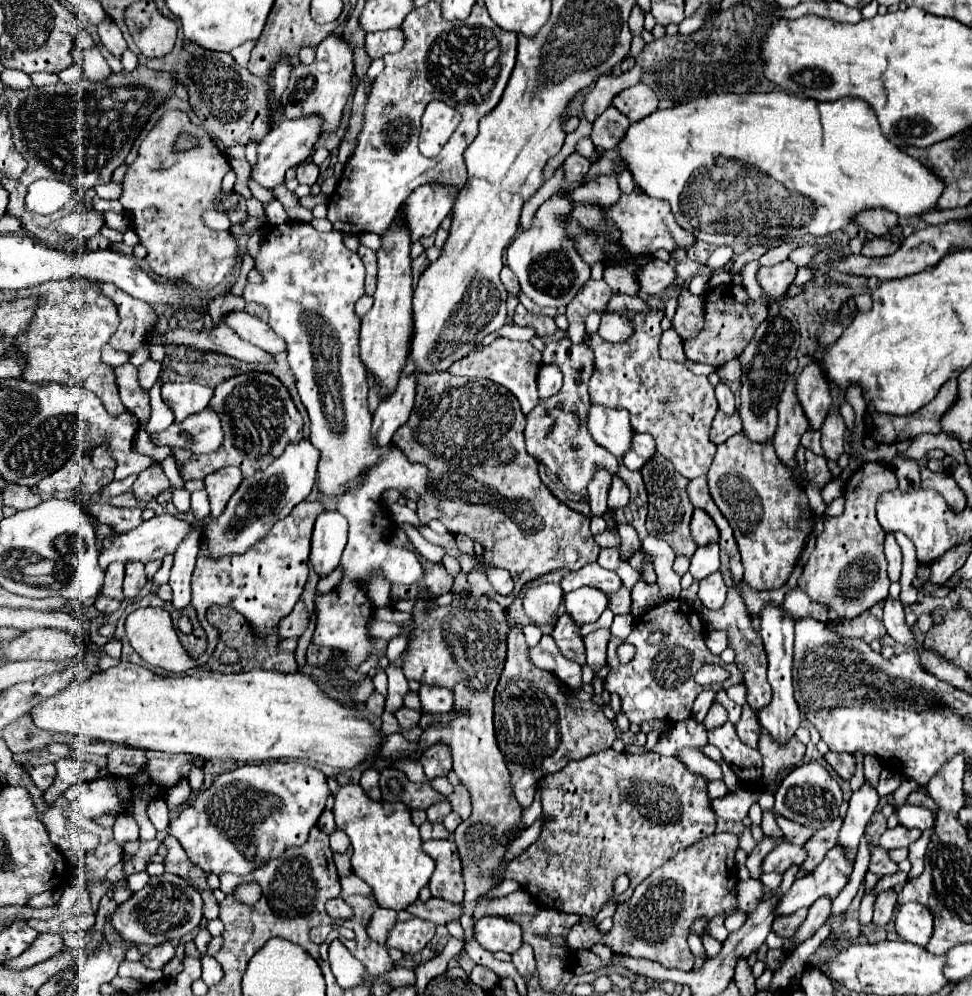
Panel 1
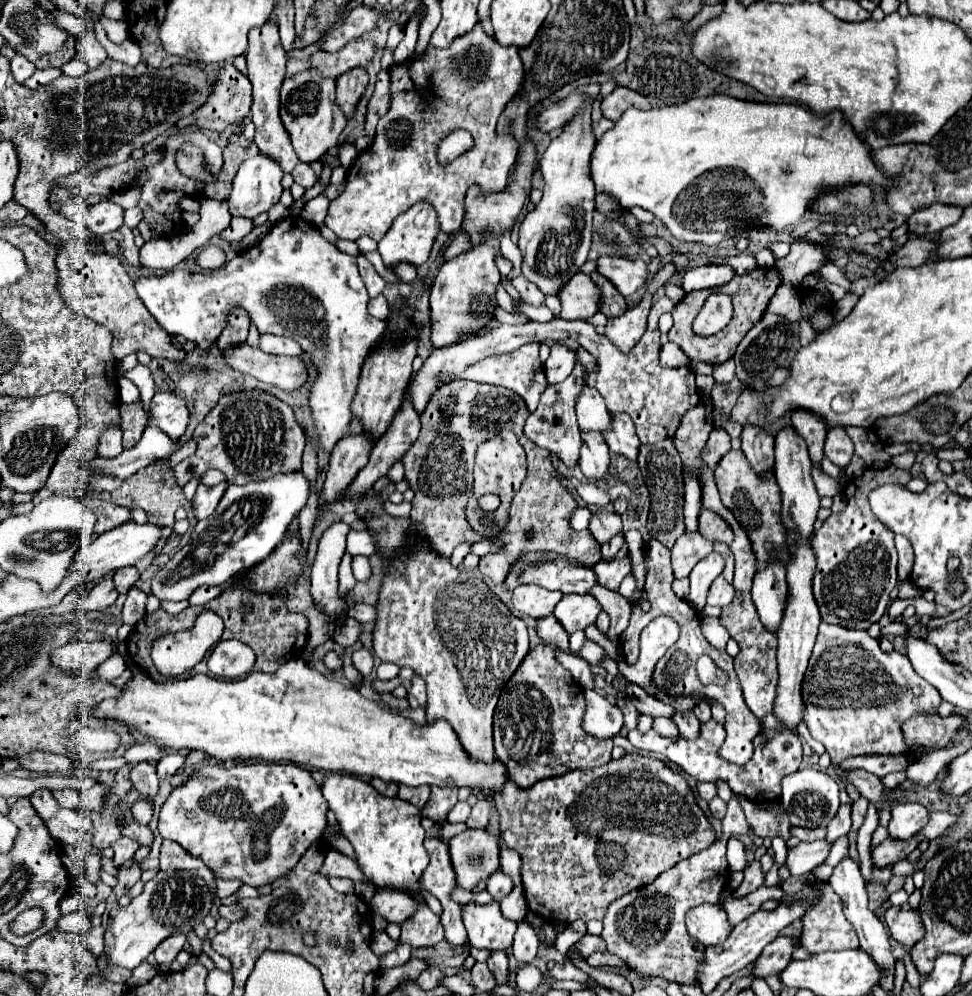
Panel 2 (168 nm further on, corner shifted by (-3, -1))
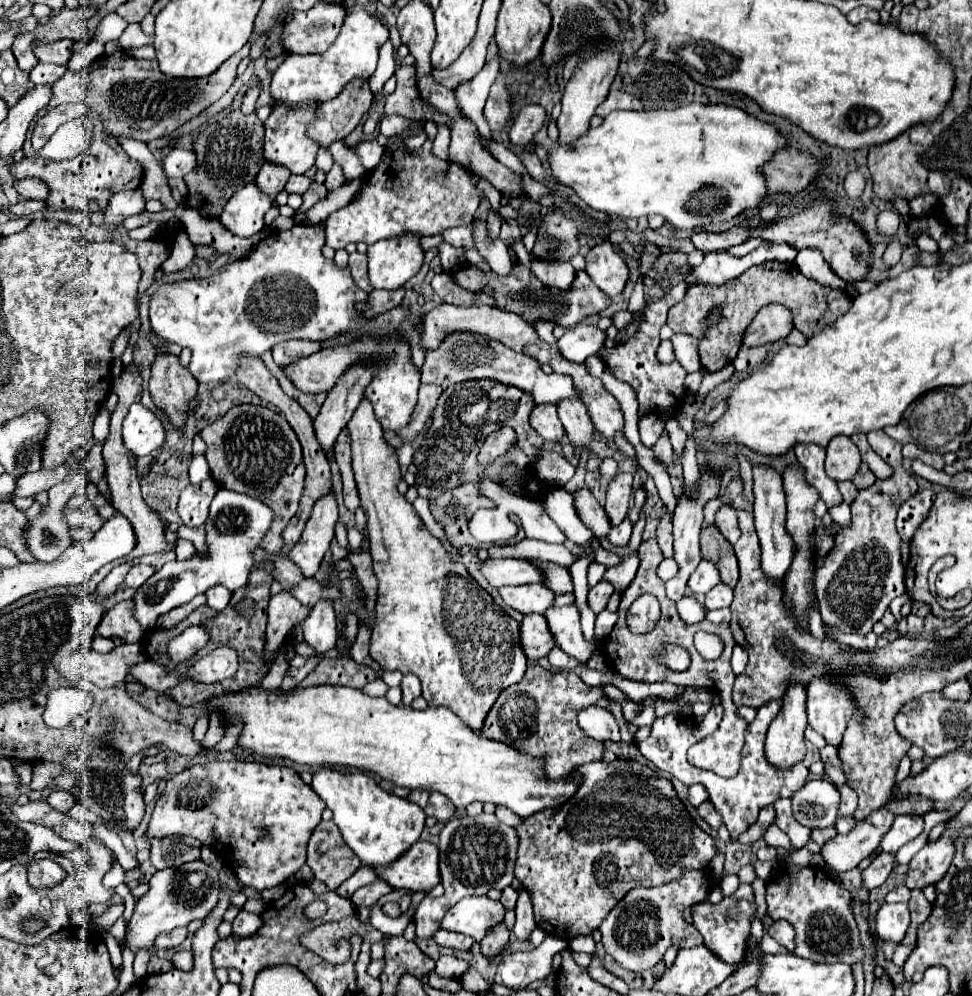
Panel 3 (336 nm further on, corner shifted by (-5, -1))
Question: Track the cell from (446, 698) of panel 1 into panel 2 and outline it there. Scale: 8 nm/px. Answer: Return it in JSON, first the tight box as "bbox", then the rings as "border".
{"bbox":[406,675,426,707],"border":[[[414,675],[412,677],[412,683],[410,683],[410,689],[408,689],[408,695],[406,695],[410,707],[426,707],[426,685],[422,681],[420,675]]]}

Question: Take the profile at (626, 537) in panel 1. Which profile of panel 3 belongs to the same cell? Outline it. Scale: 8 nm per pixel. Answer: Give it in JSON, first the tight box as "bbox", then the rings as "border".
{"bbox":[588,579,614,615],"border":[[[602,579],[602,581],[600,581],[596,587],[592,587],[590,593],[588,593],[588,605],[590,605],[590,609],[598,615],[598,613],[606,607],[606,603],[608,603],[608,599],[610,599],[612,593],[614,593],[614,585],[612,585],[610,581]]]}

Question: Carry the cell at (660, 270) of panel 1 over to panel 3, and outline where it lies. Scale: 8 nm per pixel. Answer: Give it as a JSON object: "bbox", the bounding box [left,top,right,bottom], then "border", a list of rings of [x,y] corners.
{"bbox":[586,241,630,297],"border":[[[604,241],[592,247],[590,253],[586,255],[586,273],[606,295],[616,297],[624,291],[630,269],[624,257],[620,257],[612,249],[612,243]]]}

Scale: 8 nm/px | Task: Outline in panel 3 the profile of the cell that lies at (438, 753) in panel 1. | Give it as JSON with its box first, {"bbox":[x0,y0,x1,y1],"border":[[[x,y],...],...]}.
{"bbox":[424,793,456,823],"border":[[[430,793],[430,799],[428,799],[428,805],[424,811],[426,811],[426,815],[436,817],[440,823],[450,821],[456,813],[456,809],[448,801],[448,797],[442,797],[442,793]]]}

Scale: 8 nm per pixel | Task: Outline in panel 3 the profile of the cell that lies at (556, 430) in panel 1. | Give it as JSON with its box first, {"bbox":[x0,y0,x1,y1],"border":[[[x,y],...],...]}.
{"bbox":[530,403,566,441],"border":[[[548,403],[536,405],[530,413],[530,425],[546,441],[562,441],[566,435],[558,419],[556,405],[548,405]]]}

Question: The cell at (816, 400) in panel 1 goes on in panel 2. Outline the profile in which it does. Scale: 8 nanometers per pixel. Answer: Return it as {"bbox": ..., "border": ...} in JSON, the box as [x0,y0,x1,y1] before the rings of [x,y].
{"bbox":[792,411,826,467],"border":[[[796,411],[796,413],[792,413],[792,427],[806,441],[812,463],[816,467],[820,467],[822,457],[824,457],[824,453],[822,453],[824,439],[826,439],[826,425],[824,425],[822,417],[816,417],[808,411]]]}

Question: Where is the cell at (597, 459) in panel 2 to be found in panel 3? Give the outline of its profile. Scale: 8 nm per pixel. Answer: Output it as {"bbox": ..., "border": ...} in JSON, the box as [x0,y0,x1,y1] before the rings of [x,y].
{"bbox":[558,401,594,447],"border":[[[560,401],[558,403],[558,415],[566,429],[566,437],[576,447],[586,447],[594,439],[594,425],[590,421],[588,409],[580,401]]]}

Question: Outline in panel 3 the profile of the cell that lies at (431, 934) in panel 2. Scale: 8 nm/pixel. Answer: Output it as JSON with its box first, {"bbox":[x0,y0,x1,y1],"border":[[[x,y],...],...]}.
{"bbox":[414,813,518,939],"border":[[[482,813],[478,817],[450,819],[440,833],[440,877],[444,885],[444,895],[438,899],[424,897],[416,909],[414,925],[418,939],[430,939],[440,929],[440,921],[446,911],[456,905],[462,897],[486,895],[490,889],[504,889],[514,879],[518,837],[512,827],[500,823],[496,815]]]}

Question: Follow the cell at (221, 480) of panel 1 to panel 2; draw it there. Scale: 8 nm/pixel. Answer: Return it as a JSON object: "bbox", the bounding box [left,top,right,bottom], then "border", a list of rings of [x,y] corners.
{"bbox":[192,483,226,521],"border":[[[220,483],[216,487],[206,487],[206,485],[198,485],[196,489],[196,495],[192,499],[192,511],[194,511],[194,517],[200,521],[204,517],[210,517],[220,501],[220,497],[224,495],[224,489],[226,489],[226,483]]]}

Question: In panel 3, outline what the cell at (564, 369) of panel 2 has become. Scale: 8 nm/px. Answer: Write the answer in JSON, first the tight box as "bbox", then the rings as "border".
{"bbox":[558,325,606,365],"border":[[[576,325],[558,339],[558,349],[566,361],[580,365],[590,355],[598,353],[604,343],[604,337],[606,333],[594,325]]]}

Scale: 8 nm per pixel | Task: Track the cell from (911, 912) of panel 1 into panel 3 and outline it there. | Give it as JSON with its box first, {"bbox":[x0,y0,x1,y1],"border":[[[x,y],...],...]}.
{"bbox":[876,903,910,943],"border":[[[884,903],[876,915],[876,933],[884,941],[900,943],[910,927],[910,911],[906,903]]]}

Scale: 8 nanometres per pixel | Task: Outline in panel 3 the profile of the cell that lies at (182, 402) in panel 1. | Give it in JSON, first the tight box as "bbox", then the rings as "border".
{"bbox":[122,403,166,457],"border":[[[134,403],[124,419],[122,437],[124,437],[124,445],[134,455],[144,457],[164,445],[166,429],[156,413],[152,413],[142,403]]]}

